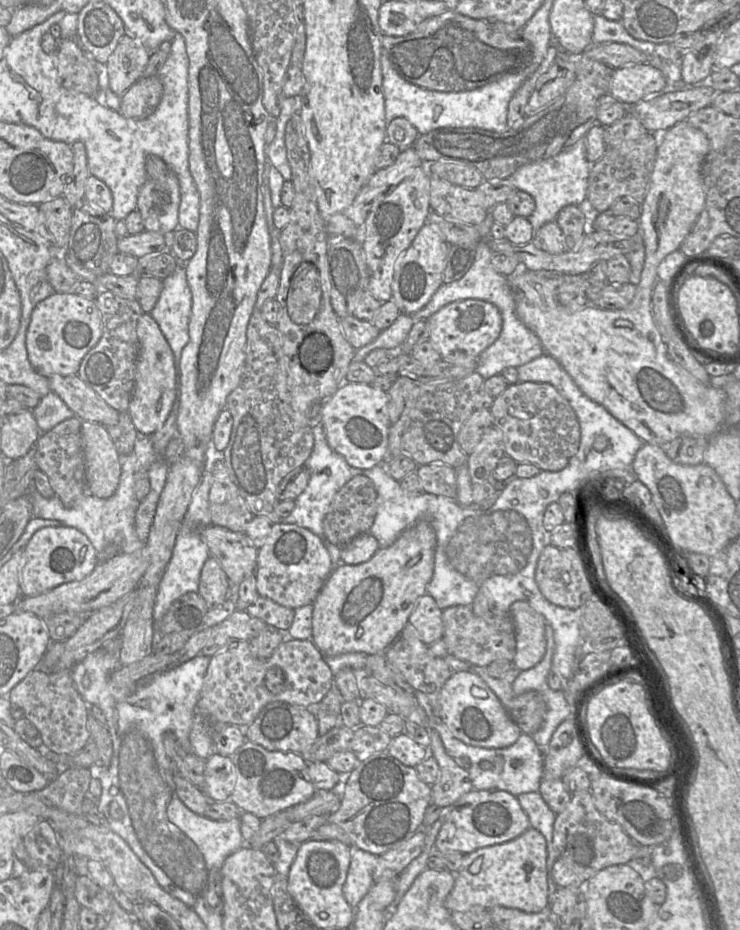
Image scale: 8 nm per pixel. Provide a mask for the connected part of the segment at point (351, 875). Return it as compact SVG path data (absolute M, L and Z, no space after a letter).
M352 848L348 873L342 887L343 896L352 909L357 908L359 902L374 884L373 871L377 861L377 855Z

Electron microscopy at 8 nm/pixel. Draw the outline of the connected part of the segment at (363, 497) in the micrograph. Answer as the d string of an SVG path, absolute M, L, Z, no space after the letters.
M358 475L346 483L335 495L324 518L324 536L332 544L344 547L356 537L369 533L377 513L377 492L373 482Z

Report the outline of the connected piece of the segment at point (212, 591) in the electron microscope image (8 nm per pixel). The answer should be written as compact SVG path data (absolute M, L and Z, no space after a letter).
M209 556L203 564L198 593L208 609L222 604L230 596L230 582L220 563L213 556Z

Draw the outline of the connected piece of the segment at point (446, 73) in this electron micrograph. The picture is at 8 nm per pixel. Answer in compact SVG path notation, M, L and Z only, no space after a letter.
M451 10L424 19L416 30L406 36L382 35L382 54L405 81L423 89L437 92L462 92L483 87L504 76L527 68L533 59L531 45L522 38L521 29L486 19L472 19Z

